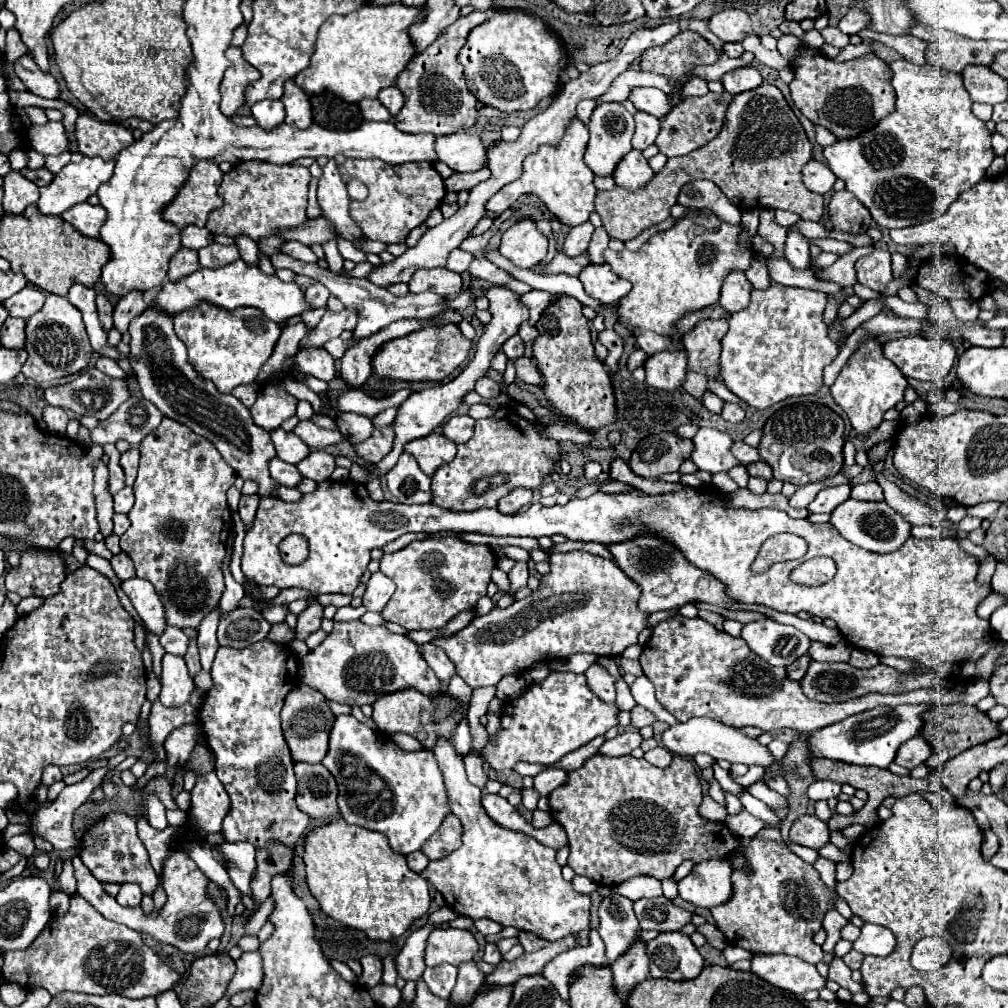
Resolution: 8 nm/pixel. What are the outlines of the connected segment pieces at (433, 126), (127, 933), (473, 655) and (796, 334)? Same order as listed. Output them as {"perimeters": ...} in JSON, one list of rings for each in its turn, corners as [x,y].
{"perimeters":[[[[475,10],[467,16],[457,18],[451,26],[447,26],[437,40],[425,48],[425,52],[417,54],[409,60],[407,68],[397,76],[397,88],[405,96],[405,104],[401,112],[395,116],[395,126],[403,132],[431,132],[431,134],[455,134],[461,128],[469,128],[477,118],[477,98],[471,94],[465,82],[463,66],[457,60],[459,48],[465,44],[469,32],[483,24],[487,14]]],[[[71,896],[71,908],[65,916],[53,916],[41,936],[25,952],[7,952],[3,978],[21,986],[43,986],[51,996],[65,990],[83,994],[121,994],[127,998],[145,998],[173,990],[183,974],[167,966],[143,940],[125,924],[103,918],[85,898]]],[[[583,550],[567,554],[549,554],[551,572],[541,578],[537,590],[527,598],[515,600],[507,608],[493,608],[489,614],[475,618],[467,628],[449,638],[437,638],[433,644],[439,644],[451,662],[457,668],[457,674],[471,686],[495,686],[503,676],[521,674],[529,670],[535,662],[545,662],[551,658],[567,658],[577,652],[587,652],[595,656],[617,658],[631,644],[637,644],[637,636],[649,628],[649,614],[637,608],[641,590],[629,580],[625,572],[613,562],[599,556],[593,556]]],[[[771,282],[767,290],[753,290],[751,304],[731,314],[729,330],[721,340],[721,378],[723,384],[737,394],[751,408],[769,408],[791,396],[815,394],[823,386],[823,368],[833,362],[839,354],[839,346],[829,338],[827,326],[823,322],[823,310],[827,304],[825,292],[815,292],[807,288],[793,288]]]]}

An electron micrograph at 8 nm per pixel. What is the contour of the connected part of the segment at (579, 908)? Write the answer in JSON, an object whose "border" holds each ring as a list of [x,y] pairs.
{"border":[[[437,742],[433,754],[445,776],[451,812],[463,824],[463,846],[445,856],[445,860],[429,862],[421,876],[431,880],[443,894],[447,906],[461,916],[491,918],[503,926],[531,932],[549,942],[575,936],[577,946],[587,946],[591,932],[591,900],[575,892],[571,882],[563,880],[555,850],[539,844],[535,838],[501,828],[487,816],[481,804],[483,792],[467,780],[463,756],[455,752],[453,742]]]}

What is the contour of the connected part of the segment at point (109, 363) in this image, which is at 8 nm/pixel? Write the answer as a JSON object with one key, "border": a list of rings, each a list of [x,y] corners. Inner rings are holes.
{"border":[[[99,358],[99,360],[95,362],[95,368],[101,370],[101,372],[105,372],[105,374],[109,374],[109,376],[123,376],[123,374],[125,374],[125,372],[119,368],[119,364],[117,364],[115,360],[111,360],[111,358]]]}

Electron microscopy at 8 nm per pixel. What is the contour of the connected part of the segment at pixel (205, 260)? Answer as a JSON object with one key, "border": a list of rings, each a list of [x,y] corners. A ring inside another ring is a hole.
{"border":[[[217,242],[205,246],[199,250],[199,264],[201,268],[221,268],[225,264],[231,264],[235,260],[239,260],[239,250],[235,244],[231,246],[221,246]]]}

